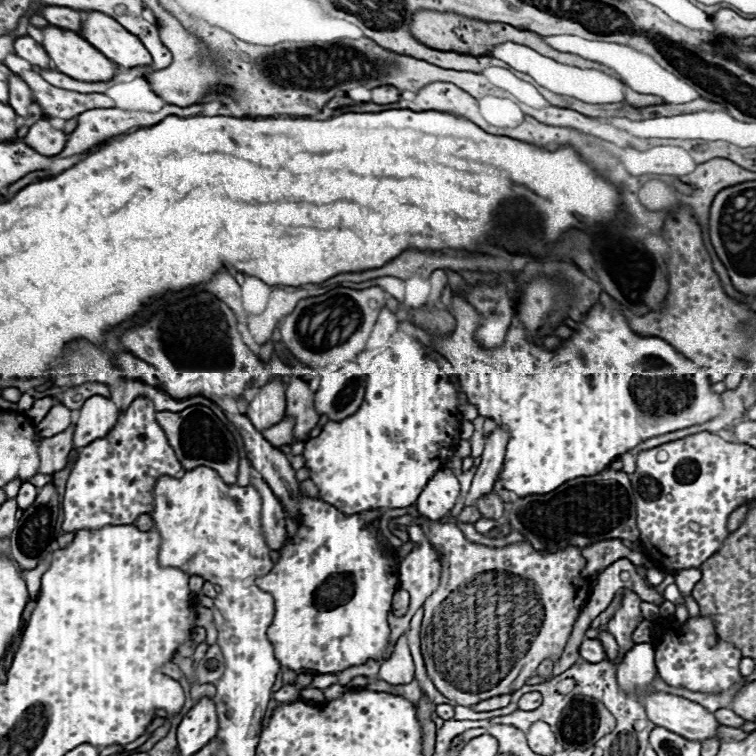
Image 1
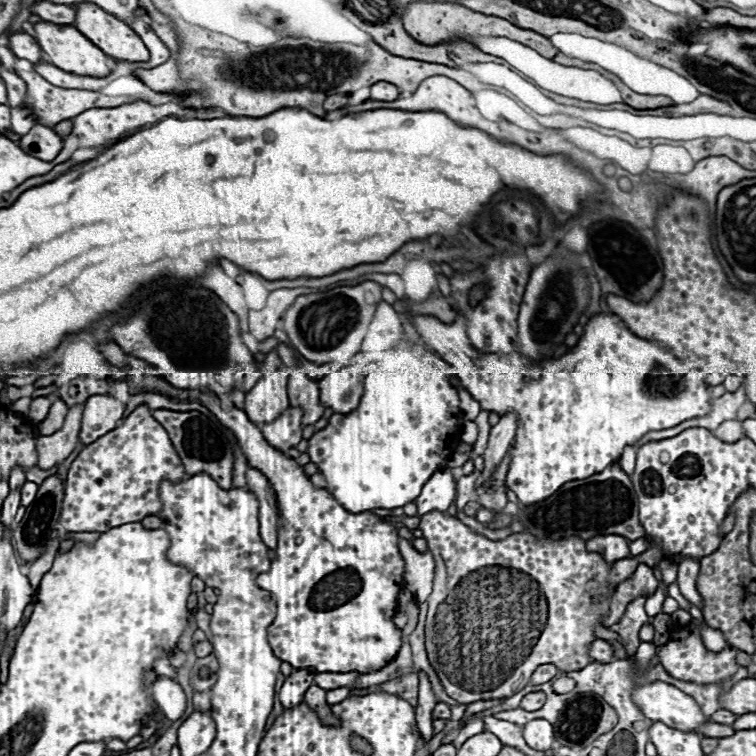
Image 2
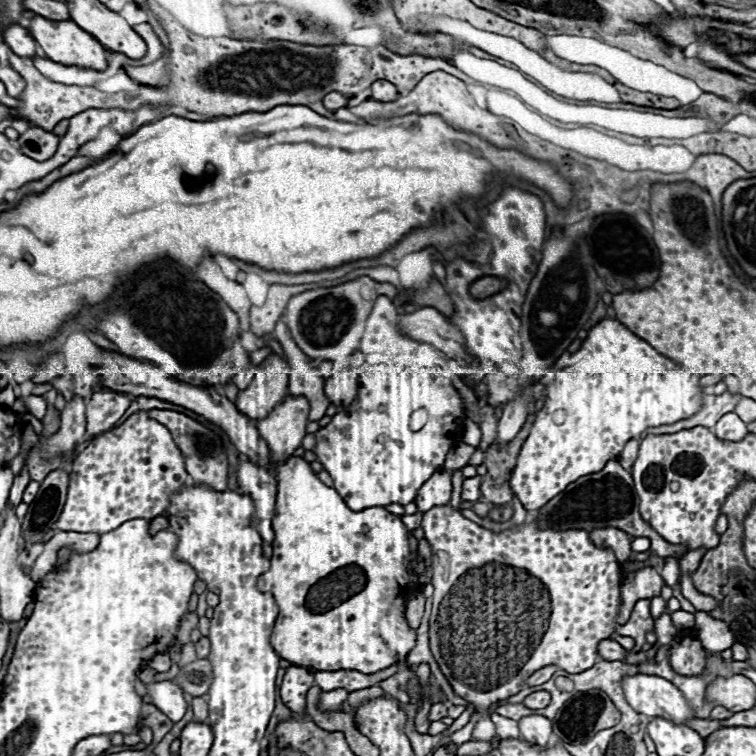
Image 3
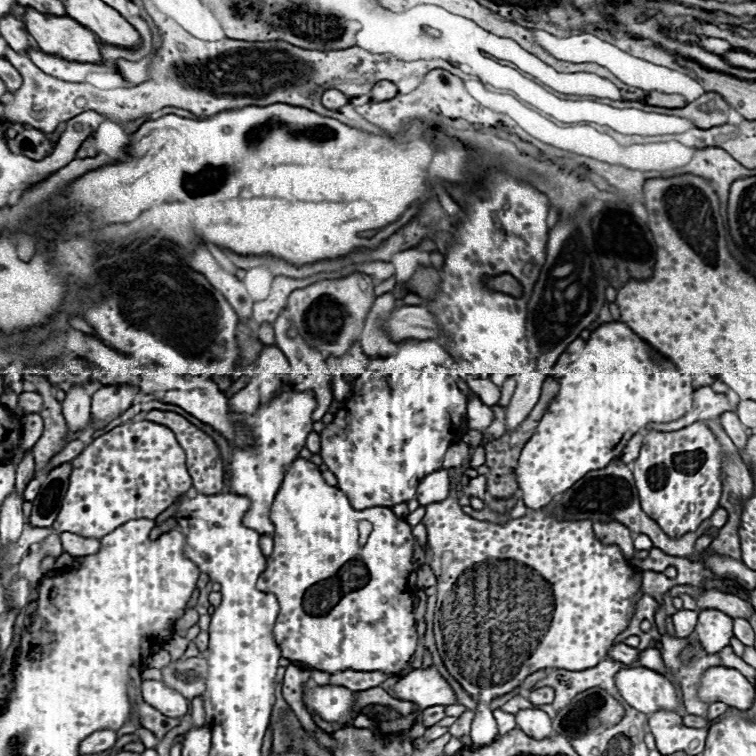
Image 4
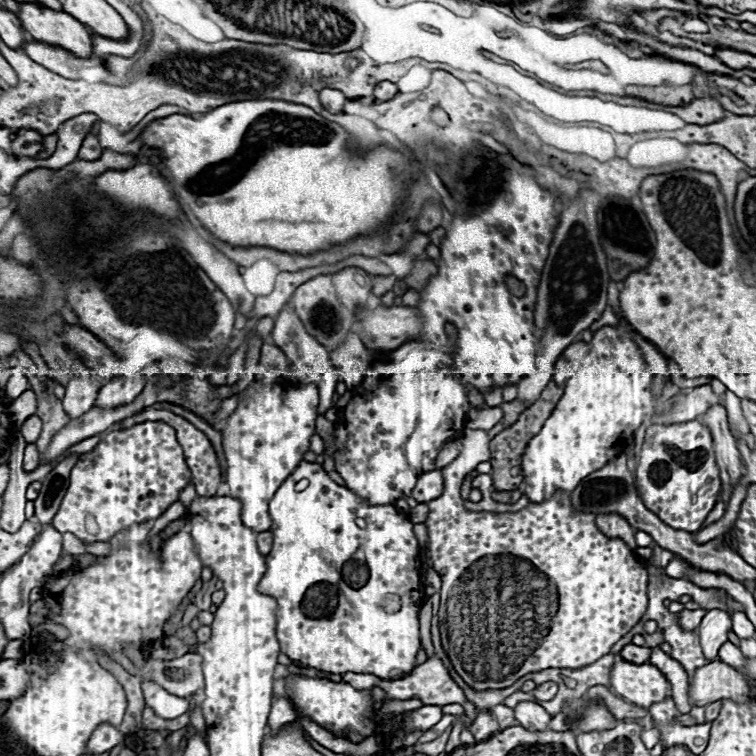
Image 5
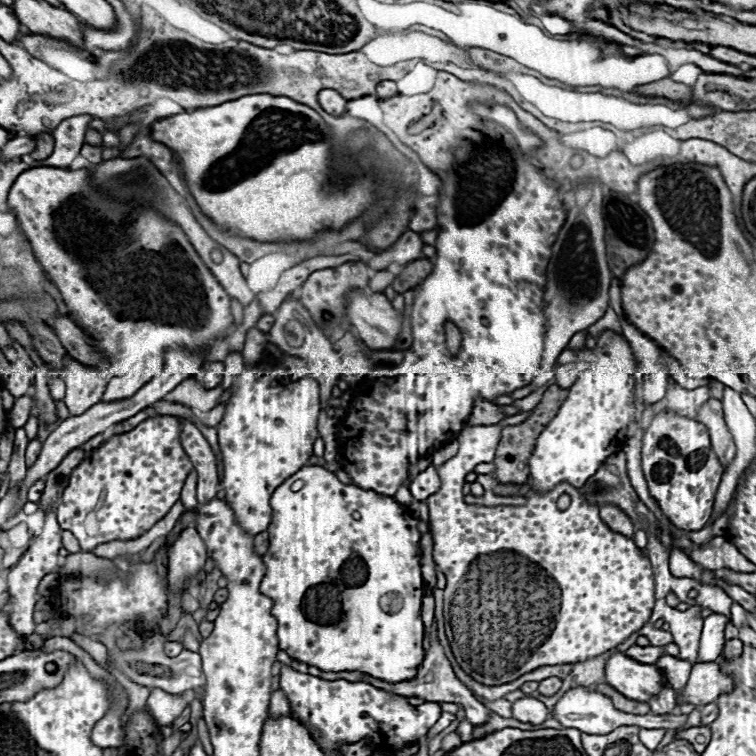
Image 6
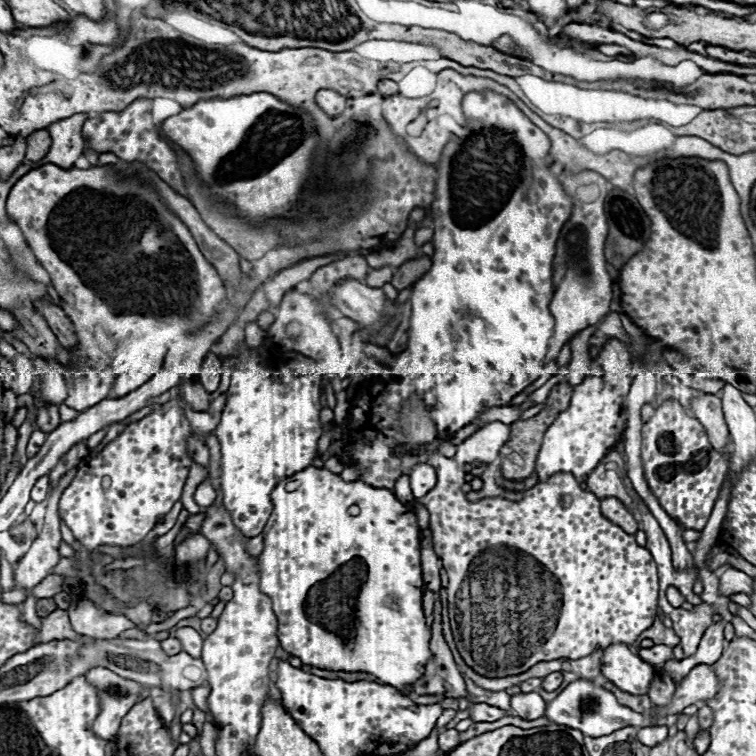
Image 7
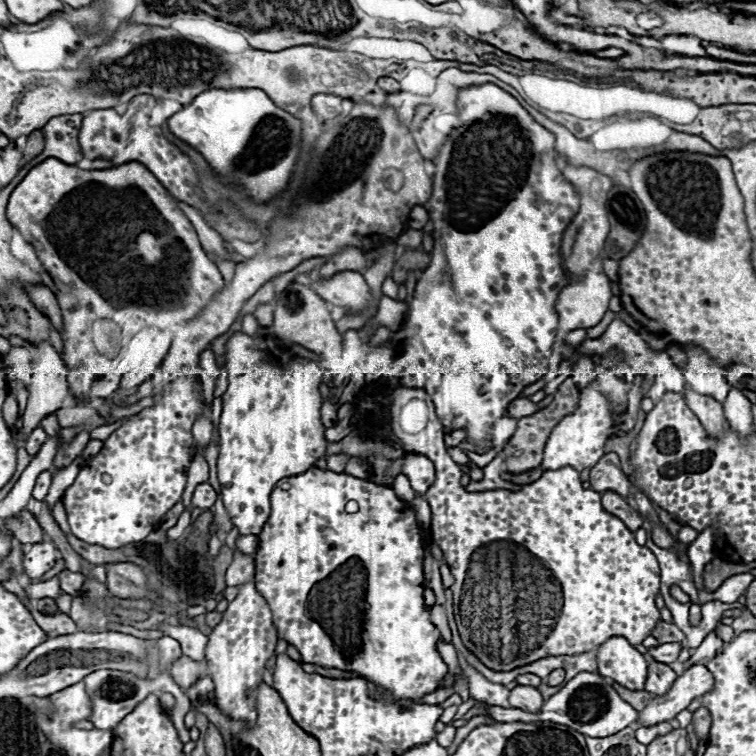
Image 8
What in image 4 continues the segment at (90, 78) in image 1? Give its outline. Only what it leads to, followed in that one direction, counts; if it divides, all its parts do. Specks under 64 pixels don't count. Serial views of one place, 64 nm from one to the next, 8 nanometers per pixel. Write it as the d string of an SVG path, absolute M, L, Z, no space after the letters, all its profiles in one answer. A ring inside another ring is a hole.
M26 8L24 24L26 24L28 34L38 42L40 50L48 54L56 54L56 56L62 56L66 60L76 60L76 62L102 62L100 50L98 50L98 38L70 16L42 14L34 8Z

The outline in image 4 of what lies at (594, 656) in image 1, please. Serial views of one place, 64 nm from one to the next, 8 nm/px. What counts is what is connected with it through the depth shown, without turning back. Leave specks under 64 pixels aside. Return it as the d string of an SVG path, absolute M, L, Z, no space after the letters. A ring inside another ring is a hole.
M616 644L610 648L608 656L612 660L618 660L622 664L634 664L638 662L638 656L640 656L640 650L638 648L632 648L632 646L626 646L626 644Z

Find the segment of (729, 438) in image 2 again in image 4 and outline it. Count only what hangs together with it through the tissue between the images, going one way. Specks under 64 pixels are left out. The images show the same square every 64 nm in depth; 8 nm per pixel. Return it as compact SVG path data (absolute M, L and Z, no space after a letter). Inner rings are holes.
M724 412L720 424L722 424L722 428L726 430L726 434L734 440L734 444L736 444L740 450L744 450L744 446L746 446L746 430L744 430L744 426L740 424L738 416L736 416L734 412Z

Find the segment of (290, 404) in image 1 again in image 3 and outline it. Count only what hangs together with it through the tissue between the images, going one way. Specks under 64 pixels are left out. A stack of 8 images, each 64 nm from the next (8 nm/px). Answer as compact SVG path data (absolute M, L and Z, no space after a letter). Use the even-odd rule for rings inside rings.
M278 322L274 328L274 338L282 344L282 350L286 354L286 360L292 368L290 374L290 394L292 396L306 396L310 400L310 416L308 420L316 422L326 414L326 408L330 406L330 400L324 394L324 378L316 370L316 360L308 358L298 344L294 342L286 322Z

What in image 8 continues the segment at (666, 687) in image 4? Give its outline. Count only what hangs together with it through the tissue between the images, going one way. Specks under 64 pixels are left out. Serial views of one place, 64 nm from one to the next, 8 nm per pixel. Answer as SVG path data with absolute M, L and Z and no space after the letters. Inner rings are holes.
M612 636L604 644L600 644L596 662L598 662L598 672L602 676L616 680L624 688L630 690L644 688L648 674L646 658L636 648L632 648L626 638Z

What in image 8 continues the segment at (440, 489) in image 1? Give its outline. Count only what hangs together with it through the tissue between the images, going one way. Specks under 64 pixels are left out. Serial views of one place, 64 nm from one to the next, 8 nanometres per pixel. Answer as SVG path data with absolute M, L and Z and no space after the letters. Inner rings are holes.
M406 452L402 456L402 474L408 476L408 480L416 492L424 494L426 488L430 488L430 484L434 482L434 464L424 454Z

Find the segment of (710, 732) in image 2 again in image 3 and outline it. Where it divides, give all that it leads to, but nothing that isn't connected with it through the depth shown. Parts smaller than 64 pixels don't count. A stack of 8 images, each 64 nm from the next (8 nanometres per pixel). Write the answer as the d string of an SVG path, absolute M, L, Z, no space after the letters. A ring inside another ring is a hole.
M690 718L688 726L694 728L696 732L700 732L704 738L710 736L710 732L714 732L714 728L720 728L724 722L722 720L704 720L704 718Z

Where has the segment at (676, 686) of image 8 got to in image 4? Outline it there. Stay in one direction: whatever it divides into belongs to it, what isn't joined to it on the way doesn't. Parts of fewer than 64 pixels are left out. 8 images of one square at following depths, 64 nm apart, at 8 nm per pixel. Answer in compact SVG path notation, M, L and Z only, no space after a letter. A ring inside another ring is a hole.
M712 666L700 678L698 698L706 704L722 700L732 708L748 710L754 702L754 686L734 668Z

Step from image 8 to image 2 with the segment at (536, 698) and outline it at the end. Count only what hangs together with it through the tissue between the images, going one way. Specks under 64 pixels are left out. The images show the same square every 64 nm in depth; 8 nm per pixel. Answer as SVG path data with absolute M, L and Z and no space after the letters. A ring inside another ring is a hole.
M540 718L530 720L522 726L522 734L524 734L524 740L528 742L528 746L532 746L534 750L540 750L540 752L552 750L554 730L552 730L550 722L540 720Z

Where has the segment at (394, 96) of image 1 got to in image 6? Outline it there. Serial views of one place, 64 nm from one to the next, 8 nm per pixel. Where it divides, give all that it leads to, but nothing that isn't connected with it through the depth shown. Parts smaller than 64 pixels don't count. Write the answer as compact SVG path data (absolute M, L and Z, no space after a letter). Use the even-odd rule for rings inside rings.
M384 80L384 82L380 82L378 84L378 88L376 88L376 94L378 94L378 98L390 98L390 96L396 96L398 94L398 90L396 90L396 82L392 82L392 80Z

